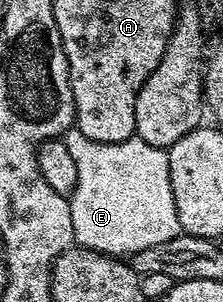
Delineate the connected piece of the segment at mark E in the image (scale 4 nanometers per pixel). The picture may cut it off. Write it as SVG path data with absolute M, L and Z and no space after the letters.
M77 127L67 130L63 140L74 157L78 171L76 188L69 196L74 243L82 249L95 250L116 257L132 256L144 248L161 244L180 235L178 212L169 193L169 155L164 147L147 144L139 137L126 141L103 142L91 140Z

